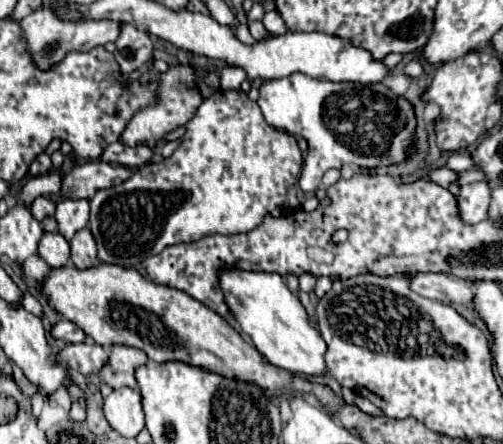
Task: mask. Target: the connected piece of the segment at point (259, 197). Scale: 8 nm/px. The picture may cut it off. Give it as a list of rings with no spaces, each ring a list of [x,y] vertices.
[[[215,91],[211,97],[203,99],[195,117],[187,121],[185,127],[187,133],[171,157],[157,163],[145,163],[133,171],[133,177],[127,179],[125,185],[97,191],[91,199],[89,227],[103,263],[131,267],[161,253],[165,245],[199,241],[211,233],[245,233],[255,229],[273,209],[285,205],[287,189],[295,185],[295,177],[301,171],[301,151],[295,137],[271,129],[271,125],[265,123],[259,105],[251,101],[247,93]]]

